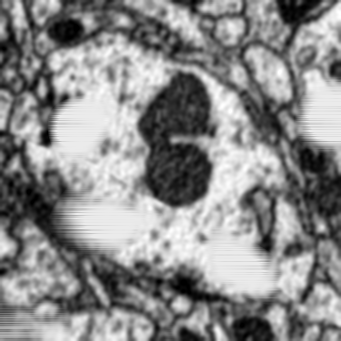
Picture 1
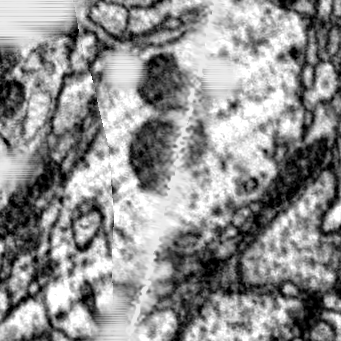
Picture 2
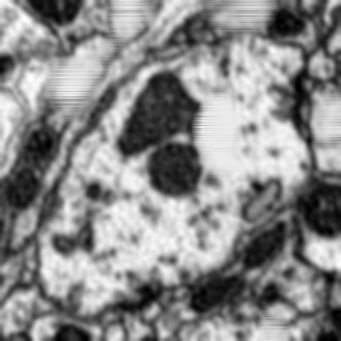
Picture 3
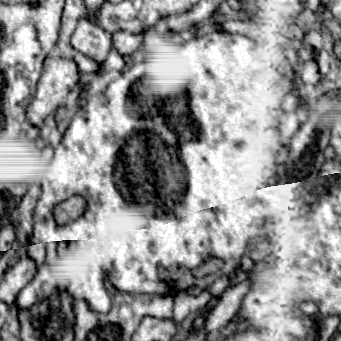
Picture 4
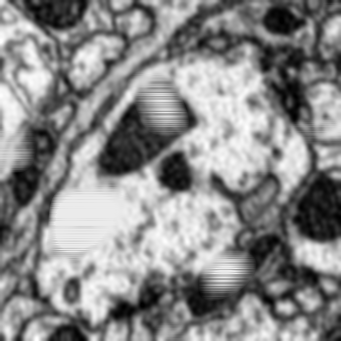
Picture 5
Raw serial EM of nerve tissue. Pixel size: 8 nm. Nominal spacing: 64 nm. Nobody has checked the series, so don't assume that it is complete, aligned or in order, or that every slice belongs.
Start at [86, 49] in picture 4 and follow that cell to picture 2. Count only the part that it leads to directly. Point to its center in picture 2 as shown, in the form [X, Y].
[113, 17]

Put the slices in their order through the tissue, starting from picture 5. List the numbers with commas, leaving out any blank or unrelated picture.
5, 3, 1, 2, 4

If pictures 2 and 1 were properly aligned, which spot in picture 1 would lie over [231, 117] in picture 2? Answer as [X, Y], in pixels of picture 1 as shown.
[120, 153]

